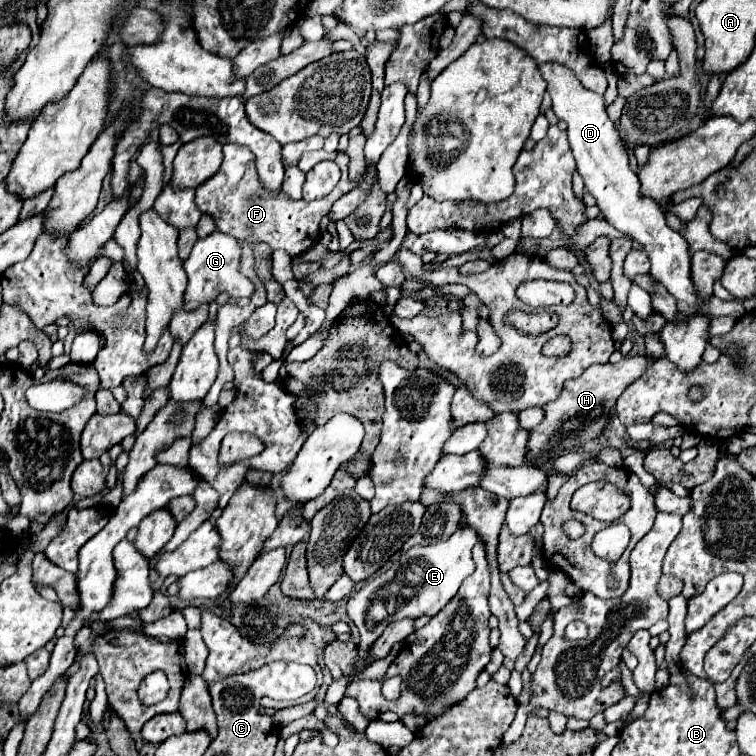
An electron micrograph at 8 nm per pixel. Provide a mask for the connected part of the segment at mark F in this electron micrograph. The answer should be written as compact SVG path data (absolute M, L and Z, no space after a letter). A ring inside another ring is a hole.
M224 144L224 162L222 162L222 168L216 176L212 176L208 182L204 182L202 186L196 188L196 206L202 214L208 214L214 218L216 222L216 228L224 234L230 234L234 236L236 240L240 240L244 244L244 250L246 250L246 256L244 256L244 266L242 272L254 282L256 290L248 302L248 306L240 308L238 304L224 304L220 310L218 310L218 324L216 324L216 340L214 340L214 348L216 348L216 356L218 356L218 362L220 362L220 368L218 368L218 380L214 382L214 386L210 388L208 396L204 398L204 404L206 406L214 406L218 402L218 394L222 390L222 386L226 382L234 382L234 370L228 366L228 360L226 360L226 354L228 354L228 338L230 338L230 328L232 326L238 326L242 322L246 322L250 318L250 314L258 308L258 306L264 306L266 304L266 288L264 284L258 280L256 276L256 270L254 270L254 244L258 242L266 242L270 244L274 250L284 250L286 254L290 254L292 258L294 256L300 256L304 254L306 250L310 250L318 240L320 240L320 220L328 214L330 206L344 194L348 194L350 190L354 190L354 186L358 186L362 180L364 180L364 174L356 180L356 182L350 182L348 180L348 164L350 164L350 158L348 154L344 152L324 152L324 150L318 150L318 152L310 152L310 154L304 154L300 158L302 162L302 172L308 172L310 168L314 168L320 160L332 160L340 166L342 170L342 178L340 182L336 184L336 188L326 196L326 198L320 198L320 200L314 200L314 202L306 202L306 200L292 200L288 198L288 194L278 194L278 198L270 198L270 194L266 194L262 190L262 184L258 182L258 172L256 172L256 158L254 154L250 154L250 148L246 146L240 146L240 144Z

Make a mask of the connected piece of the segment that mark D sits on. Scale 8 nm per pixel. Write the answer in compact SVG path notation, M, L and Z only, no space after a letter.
M558 62L538 64L542 78L548 84L548 92L552 96L552 108L560 120L568 124L568 140L578 164L578 172L584 178L586 188L596 198L606 222L610 222L616 230L630 234L634 240L642 244L646 254L650 256L652 268L650 274L656 282L660 282L674 298L678 312L684 314L684 320L704 314L700 308L708 302L708 298L700 298L692 278L690 278L690 250L684 238L666 224L666 214L660 210L652 198L640 196L640 182L636 172L632 172L628 164L626 146L616 132L612 120L606 114L602 94L586 90L572 70Z

